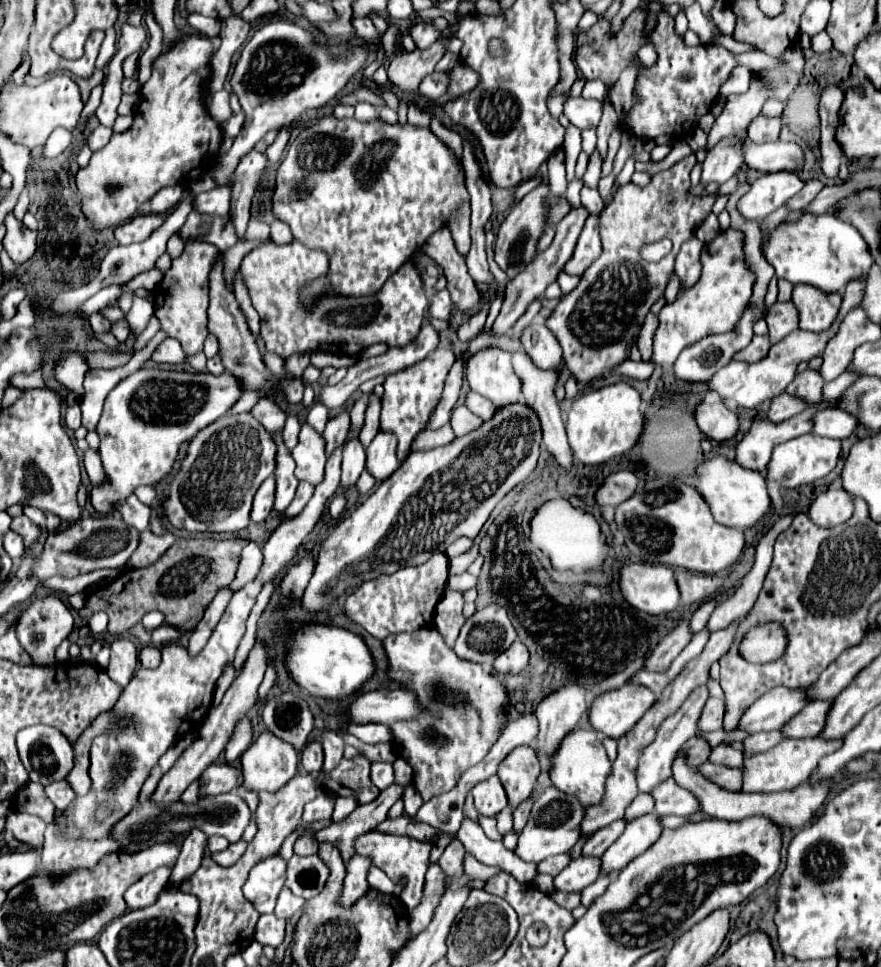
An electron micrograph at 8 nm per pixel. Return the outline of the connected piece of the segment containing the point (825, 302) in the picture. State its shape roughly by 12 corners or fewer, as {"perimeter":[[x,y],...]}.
{"perimeter":[[794,285],[800,329],[828,329],[840,309],[840,293]]}

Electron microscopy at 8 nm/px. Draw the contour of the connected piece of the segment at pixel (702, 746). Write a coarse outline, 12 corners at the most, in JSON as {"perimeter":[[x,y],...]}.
{"perimeter":[[694,737],[682,745],[688,763],[698,767],[708,761],[712,747]]}

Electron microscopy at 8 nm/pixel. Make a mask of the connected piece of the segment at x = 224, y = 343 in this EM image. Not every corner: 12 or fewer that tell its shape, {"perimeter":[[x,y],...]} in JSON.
{"perimeter":[[222,265],[210,273],[208,331],[244,391],[266,389],[266,369]]}

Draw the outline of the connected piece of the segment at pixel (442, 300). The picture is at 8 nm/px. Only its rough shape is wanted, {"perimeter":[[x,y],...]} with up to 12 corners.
{"perimeter":[[440,291],[430,303],[434,319],[450,321],[452,301],[450,293]]}

